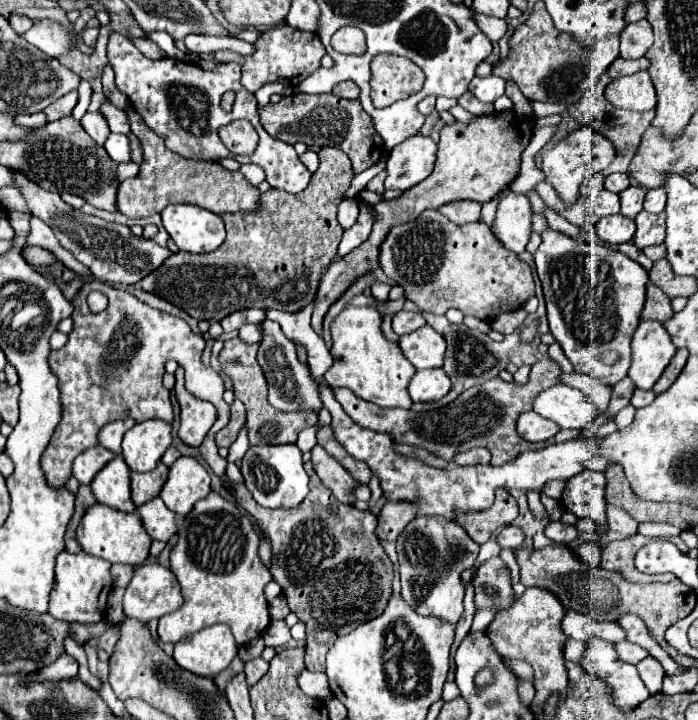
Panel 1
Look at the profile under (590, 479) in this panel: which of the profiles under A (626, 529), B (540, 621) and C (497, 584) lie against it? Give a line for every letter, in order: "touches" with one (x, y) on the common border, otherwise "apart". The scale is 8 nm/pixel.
A: touches (606, 517)
B: apart
C: apart

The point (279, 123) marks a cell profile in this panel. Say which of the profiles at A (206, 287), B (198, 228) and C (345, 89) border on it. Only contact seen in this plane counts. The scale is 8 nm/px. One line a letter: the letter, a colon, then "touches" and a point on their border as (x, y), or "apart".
A: touches (344, 153)
B: apart
C: touches (343, 97)

